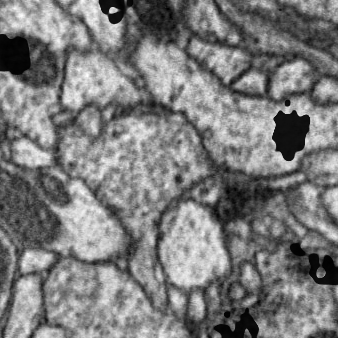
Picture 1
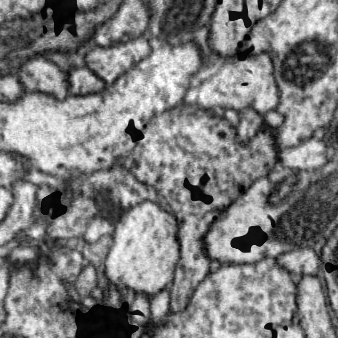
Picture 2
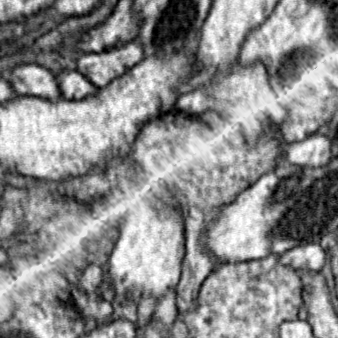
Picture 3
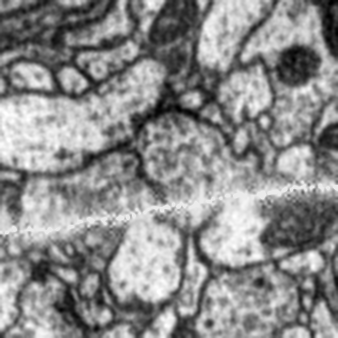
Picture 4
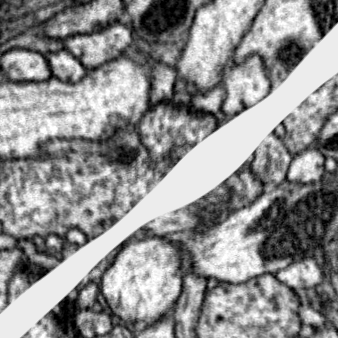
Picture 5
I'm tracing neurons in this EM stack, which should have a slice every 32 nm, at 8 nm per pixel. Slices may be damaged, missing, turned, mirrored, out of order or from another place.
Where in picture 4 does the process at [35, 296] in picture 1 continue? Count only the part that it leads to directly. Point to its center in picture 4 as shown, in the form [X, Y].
[328, 332]

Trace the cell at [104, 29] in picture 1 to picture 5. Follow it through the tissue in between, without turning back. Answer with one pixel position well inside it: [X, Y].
[219, 27]

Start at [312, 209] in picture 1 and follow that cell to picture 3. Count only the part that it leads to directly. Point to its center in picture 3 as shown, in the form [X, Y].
[11, 220]

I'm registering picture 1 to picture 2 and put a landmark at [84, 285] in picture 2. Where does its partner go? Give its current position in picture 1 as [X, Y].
[253, 285]

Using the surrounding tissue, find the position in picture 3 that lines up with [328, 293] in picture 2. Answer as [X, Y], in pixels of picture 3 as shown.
[334, 288]

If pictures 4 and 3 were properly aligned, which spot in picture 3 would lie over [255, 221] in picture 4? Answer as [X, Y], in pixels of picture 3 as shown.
[254, 218]

